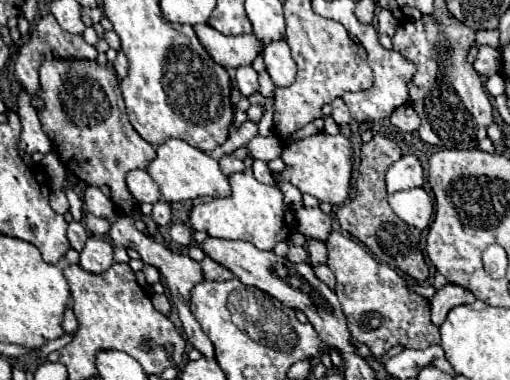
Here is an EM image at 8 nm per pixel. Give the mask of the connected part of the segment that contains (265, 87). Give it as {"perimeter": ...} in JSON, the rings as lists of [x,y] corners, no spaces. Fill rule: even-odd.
{"perimeter":[[[260,72],[260,88],[258,88],[258,92],[264,96],[264,98],[272,98],[272,94],[274,94],[274,82],[270,80],[270,76],[266,76],[266,72]]]}

